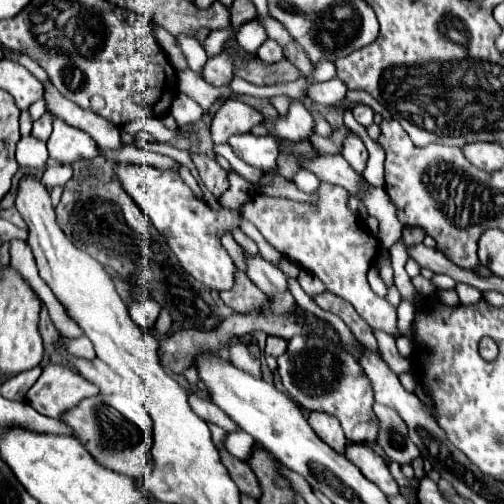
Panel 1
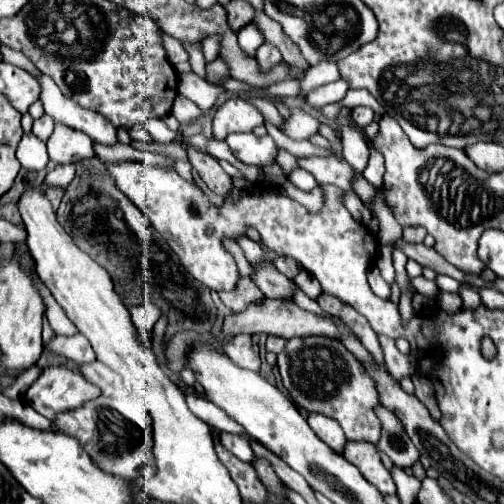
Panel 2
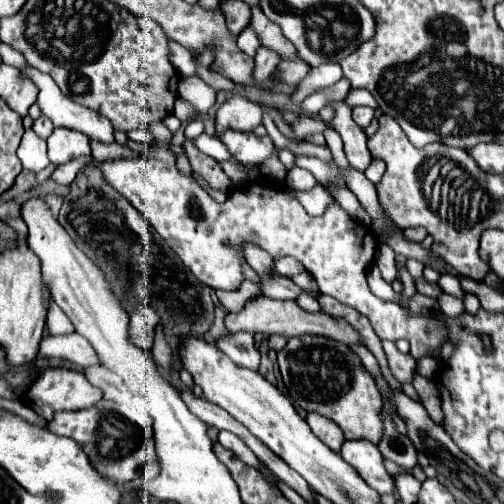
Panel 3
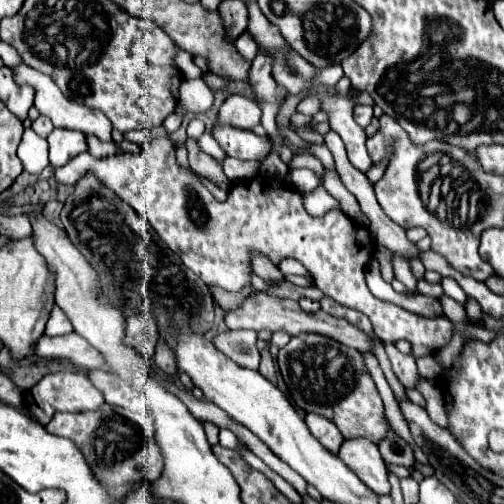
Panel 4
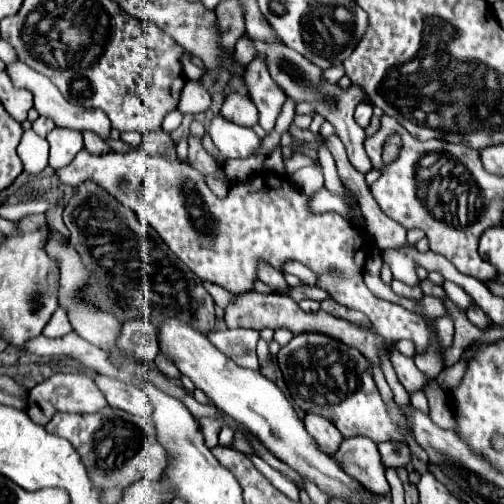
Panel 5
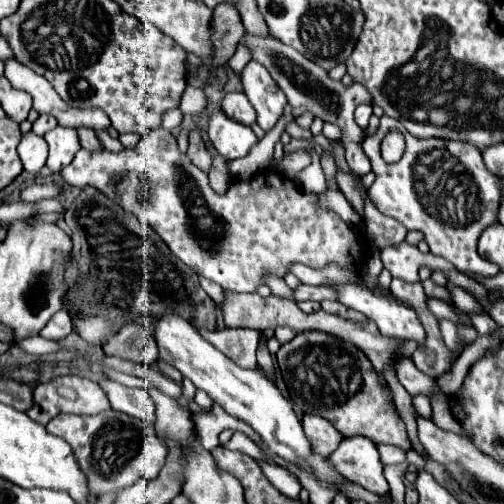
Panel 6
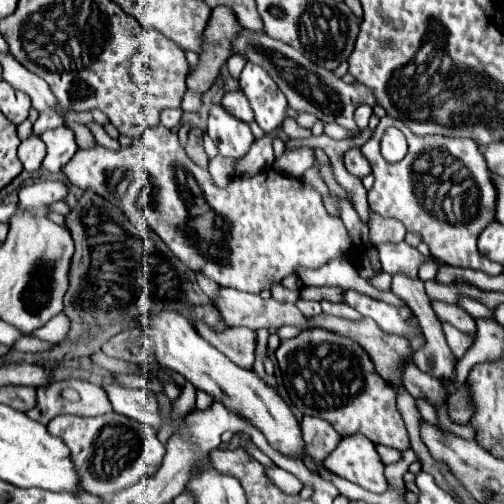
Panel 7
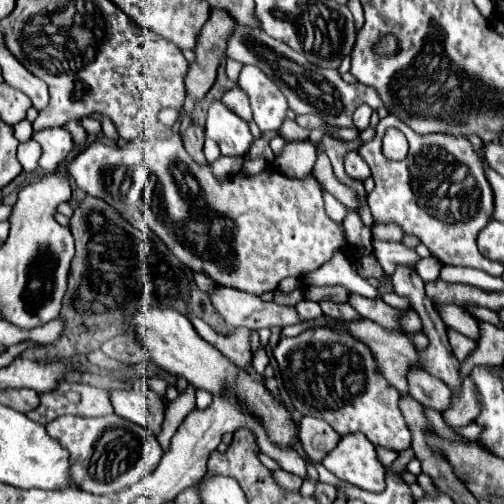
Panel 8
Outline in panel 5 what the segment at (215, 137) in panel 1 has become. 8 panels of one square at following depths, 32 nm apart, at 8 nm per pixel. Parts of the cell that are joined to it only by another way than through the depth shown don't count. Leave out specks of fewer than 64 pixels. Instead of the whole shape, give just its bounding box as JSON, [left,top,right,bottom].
[222,92,258,128]

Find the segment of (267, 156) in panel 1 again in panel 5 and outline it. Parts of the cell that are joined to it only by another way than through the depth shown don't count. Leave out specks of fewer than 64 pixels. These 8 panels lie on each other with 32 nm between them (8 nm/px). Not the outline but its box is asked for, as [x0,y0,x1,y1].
[208,114,260,158]

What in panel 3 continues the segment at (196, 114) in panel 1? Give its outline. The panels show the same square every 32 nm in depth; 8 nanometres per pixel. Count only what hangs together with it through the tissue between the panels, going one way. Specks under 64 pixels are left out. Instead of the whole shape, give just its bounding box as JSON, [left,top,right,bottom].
[174,98,196,122]

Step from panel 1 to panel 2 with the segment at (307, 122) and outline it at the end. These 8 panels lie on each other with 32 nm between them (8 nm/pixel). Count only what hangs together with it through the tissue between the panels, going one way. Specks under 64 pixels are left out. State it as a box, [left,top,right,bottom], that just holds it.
[282,108,320,140]

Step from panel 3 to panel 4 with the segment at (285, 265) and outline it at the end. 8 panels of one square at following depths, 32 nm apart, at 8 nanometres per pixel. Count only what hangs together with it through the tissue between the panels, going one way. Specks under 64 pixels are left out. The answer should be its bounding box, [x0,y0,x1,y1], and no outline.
[278,258,314,280]

